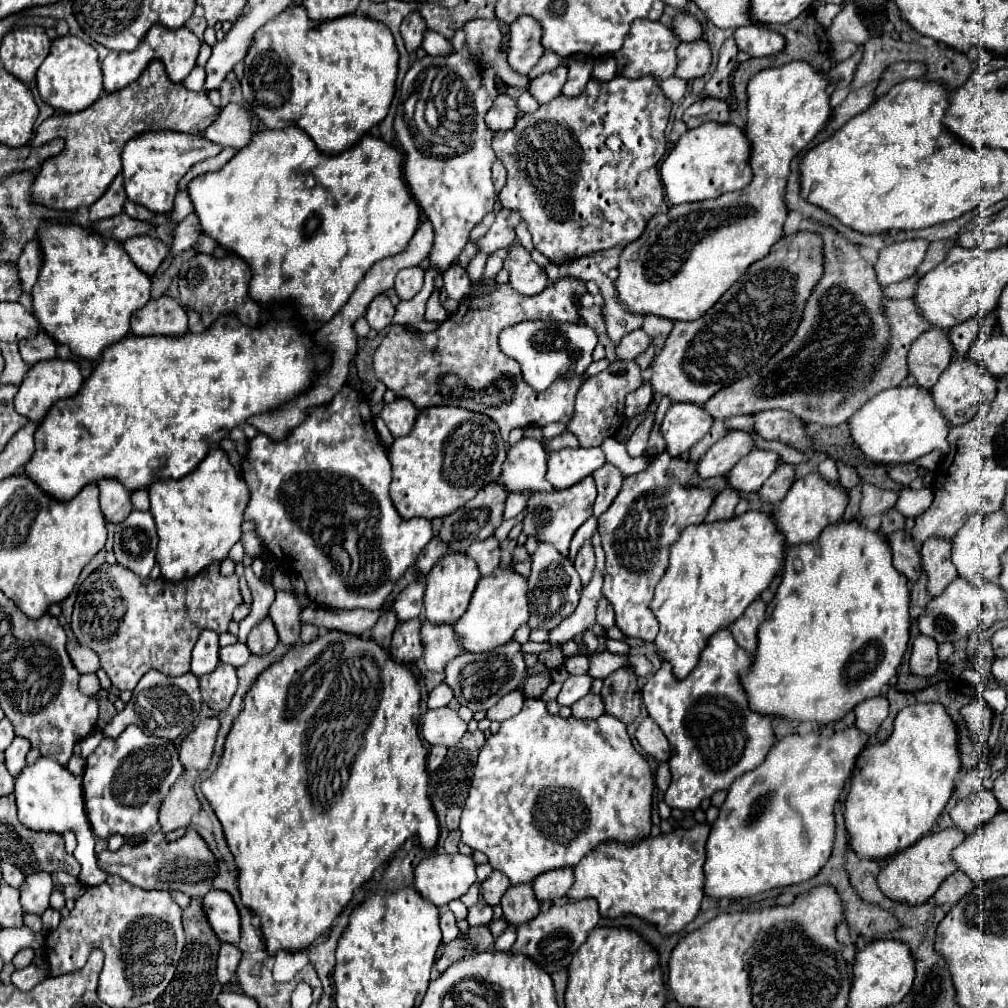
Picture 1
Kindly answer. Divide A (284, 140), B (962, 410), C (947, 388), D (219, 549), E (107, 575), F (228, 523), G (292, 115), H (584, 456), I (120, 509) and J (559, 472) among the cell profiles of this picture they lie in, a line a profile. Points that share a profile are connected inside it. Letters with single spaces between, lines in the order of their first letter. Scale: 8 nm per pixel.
A
B C
D F
E
G
H J
I

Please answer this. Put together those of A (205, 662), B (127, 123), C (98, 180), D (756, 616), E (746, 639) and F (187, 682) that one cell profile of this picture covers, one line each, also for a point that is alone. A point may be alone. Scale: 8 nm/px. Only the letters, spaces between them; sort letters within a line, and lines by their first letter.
A
B C
D E
F

